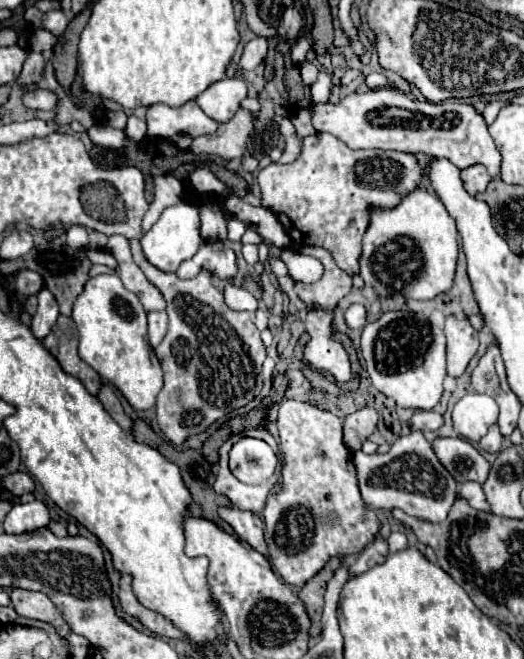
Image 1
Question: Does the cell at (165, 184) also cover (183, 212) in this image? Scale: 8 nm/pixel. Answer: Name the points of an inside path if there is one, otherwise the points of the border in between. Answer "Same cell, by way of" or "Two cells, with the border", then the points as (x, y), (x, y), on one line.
Two cells, with the border (142, 235), (152, 228), (152, 225), (160, 218), (162, 211), (166, 207), (177, 205), (183, 200)

